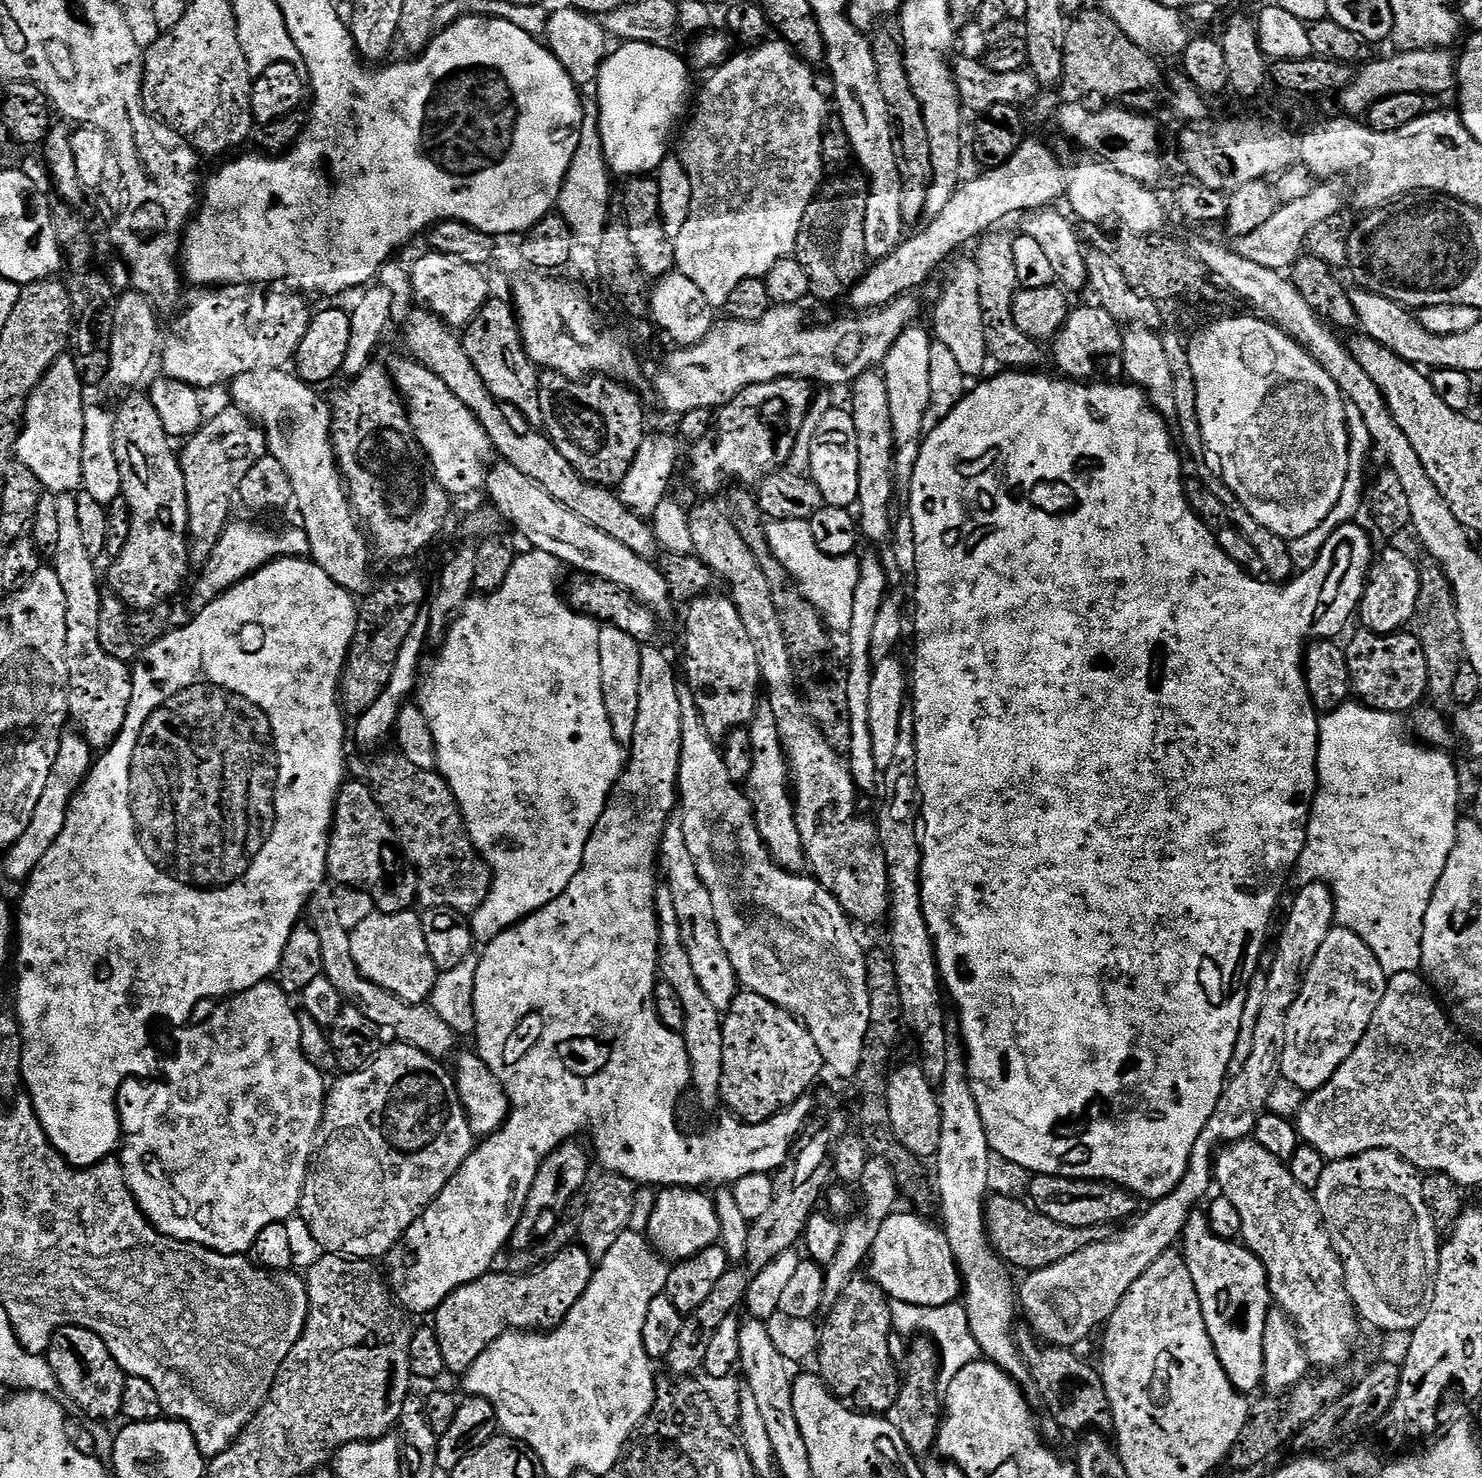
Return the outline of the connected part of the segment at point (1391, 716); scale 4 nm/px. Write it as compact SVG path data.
M1348 700L1338 707L1327 711L1319 719L1319 746L1316 759L1316 796L1312 799L1312 807L1308 813L1308 837L1304 842L1304 849L1300 855L1299 863L1304 864L1308 871L1307 879L1312 882L1320 881L1332 889L1332 899L1336 904L1336 920L1339 927L1349 928L1358 934L1370 946L1370 950L1378 958L1378 962L1385 972L1395 974L1398 972L1414 972L1420 968L1422 958L1423 924L1426 910L1430 906L1431 896L1439 879L1442 878L1446 868L1447 859L1454 848L1458 814L1456 807L1462 804L1459 792L1459 776L1457 765L1444 750L1433 750L1415 739L1402 736L1402 726L1395 713L1378 711L1363 703Z

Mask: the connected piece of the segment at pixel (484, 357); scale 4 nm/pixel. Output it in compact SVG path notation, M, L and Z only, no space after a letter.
M489 299L484 309L472 319L463 333L462 343L468 352L470 362L478 370L482 382L486 382L493 398L509 409L517 408L530 423L543 425L544 415L540 405L541 373L526 354L513 305L509 301L507 304L504 300Z

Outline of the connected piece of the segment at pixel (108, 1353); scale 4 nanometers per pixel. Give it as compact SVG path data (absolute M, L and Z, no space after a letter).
M65 1325L63 1328L60 1328L59 1331L52 1336L52 1344L46 1353L47 1360L53 1371L54 1376L59 1383L60 1389L63 1391L63 1395L68 1399L70 1398L72 1401L76 1402L89 1416L90 1420L94 1422L111 1422L110 1420L117 1418L123 1413L122 1406L122 1396L125 1394L125 1382L127 1380L127 1375L123 1365L117 1363L115 1355L111 1350L111 1347L105 1343L103 1340L103 1335L97 1332L95 1329L91 1329L85 1325Z

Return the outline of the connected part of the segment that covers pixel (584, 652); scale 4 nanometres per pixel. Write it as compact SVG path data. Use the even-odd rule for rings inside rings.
M527 550L528 552L521 551L517 555L516 560L510 568L510 572L506 576L506 580L502 586L497 589L496 592L489 592L487 594L476 594L466 601L459 609L458 615L453 619L452 623L448 625L446 629L446 635L448 637L444 640L444 645L440 648L440 653L436 656L436 661L423 673L422 679L418 684L418 691L415 693L414 700L418 705L418 709L425 716L425 722L427 722L430 730L430 734L433 735L433 740L436 743L436 768L438 769L441 776L447 780L450 790L456 796L456 804L460 808L460 813L464 815L464 825L468 831L468 836L472 839L472 844L479 852L480 857L488 863L488 867L492 870L492 888L488 891L488 897L477 912L471 913L470 923L472 925L472 939L476 942L487 942L498 938L498 934L502 934L507 928L512 928L515 924L519 924L520 921L525 920L527 916L533 916L539 908L545 908L549 902L554 898L558 898L566 890L566 886L570 886L570 882L574 878L574 874L578 874L578 870L582 866L582 858L584 857L584 851L586 850L586 842L590 838L590 834L594 830L594 826L598 822L598 818L602 818L604 809L608 807L610 803L610 797L612 794L612 787L616 784L616 781L620 778L620 773L625 771L626 768L626 752L623 747L615 740L614 732L611 729L610 718L608 717L606 704L603 698L603 678L598 674L599 669L599 632L601 625L597 623L593 617L584 616L581 612L576 612L573 608L568 605L567 599L556 589L556 579L560 576L560 570L562 570L562 564L548 553L539 552L535 550Z

